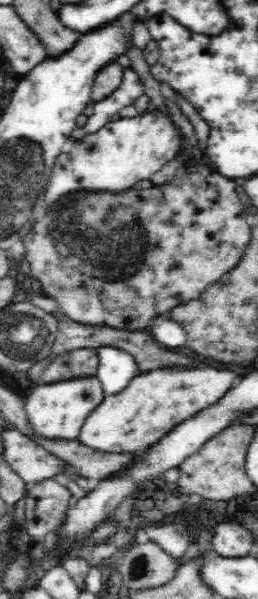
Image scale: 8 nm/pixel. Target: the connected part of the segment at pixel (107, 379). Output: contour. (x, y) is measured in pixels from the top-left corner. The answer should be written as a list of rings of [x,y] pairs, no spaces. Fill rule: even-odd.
[[[104,346],[96,349],[99,355],[99,366],[96,378],[103,385],[105,395],[114,395],[121,392],[137,375],[142,374],[138,362],[132,354]]]

